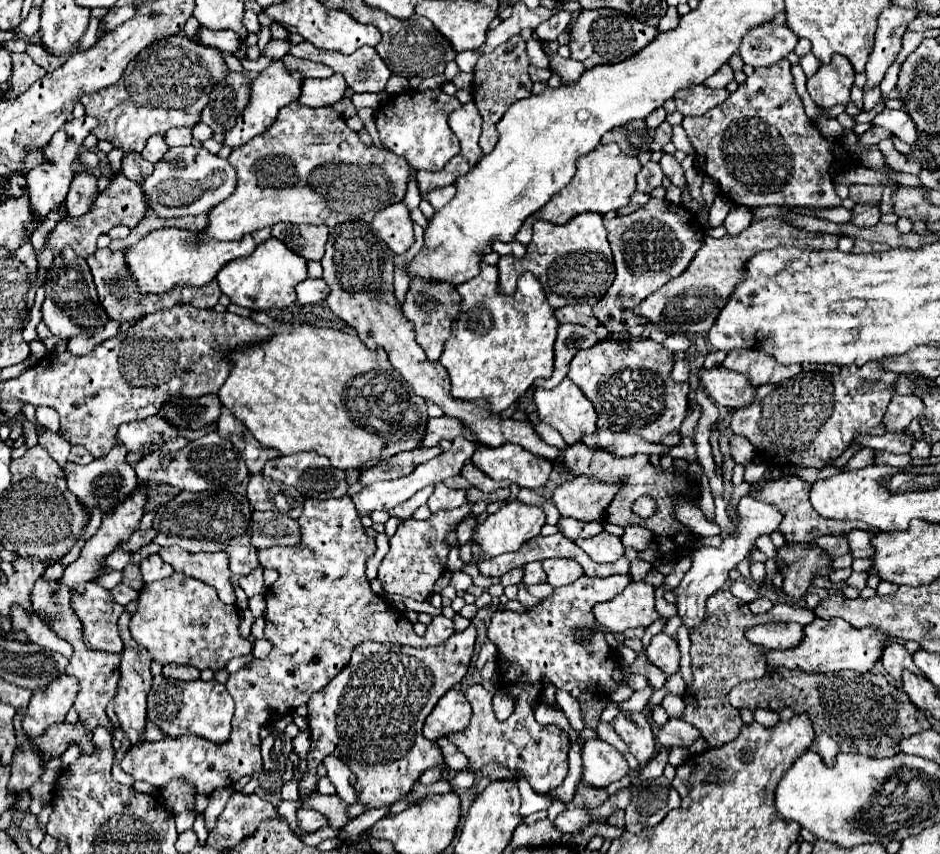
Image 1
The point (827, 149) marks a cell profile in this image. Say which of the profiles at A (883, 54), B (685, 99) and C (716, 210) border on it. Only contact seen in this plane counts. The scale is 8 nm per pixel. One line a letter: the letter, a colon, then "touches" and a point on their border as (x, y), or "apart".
A: apart
B: touches (709, 109)
C: touches (726, 197)

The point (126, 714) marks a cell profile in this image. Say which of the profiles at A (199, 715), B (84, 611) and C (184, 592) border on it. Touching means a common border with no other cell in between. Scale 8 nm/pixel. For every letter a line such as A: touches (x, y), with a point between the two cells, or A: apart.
A: touches (147, 697)
B: touches (118, 631)
C: touches (137, 642)

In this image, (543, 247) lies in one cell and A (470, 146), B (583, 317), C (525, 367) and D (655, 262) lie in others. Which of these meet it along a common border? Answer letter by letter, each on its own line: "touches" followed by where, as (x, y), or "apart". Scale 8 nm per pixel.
A: apart
B: touches (574, 304)
C: touches (517, 283)
D: touches (612, 259)

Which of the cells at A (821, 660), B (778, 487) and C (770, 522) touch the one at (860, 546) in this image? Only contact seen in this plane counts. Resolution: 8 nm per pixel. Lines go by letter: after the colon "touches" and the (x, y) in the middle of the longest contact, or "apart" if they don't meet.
A: apart
B: touches (857, 529)
C: apart

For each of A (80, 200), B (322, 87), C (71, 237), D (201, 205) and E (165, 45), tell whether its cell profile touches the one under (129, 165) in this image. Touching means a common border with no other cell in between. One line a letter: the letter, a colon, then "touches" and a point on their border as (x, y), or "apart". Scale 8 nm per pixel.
A: apart
B: apart
C: touches (130, 178)
D: touches (148, 175)
E: touches (132, 152)

